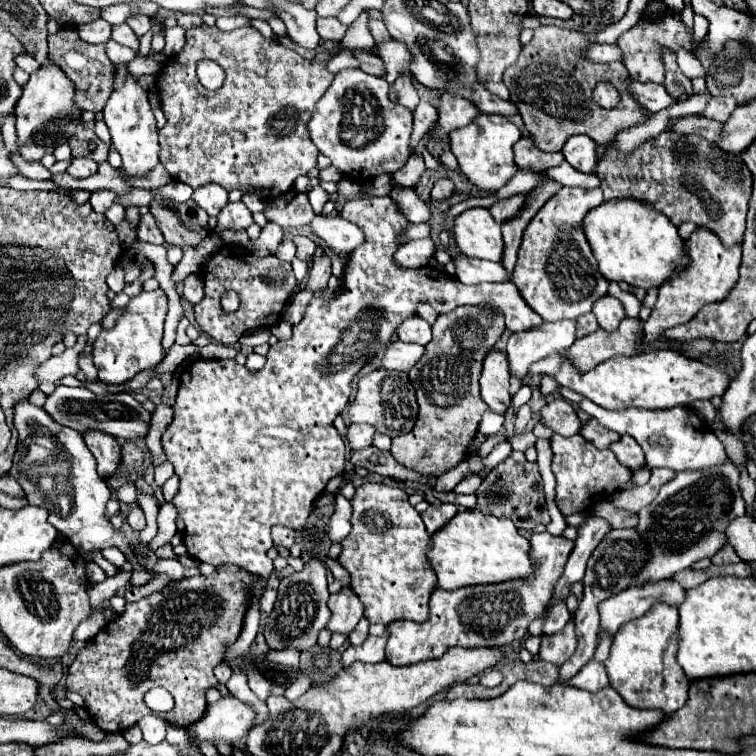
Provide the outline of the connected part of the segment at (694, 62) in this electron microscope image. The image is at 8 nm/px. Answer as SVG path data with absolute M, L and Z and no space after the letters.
M680 49L680 51L678 51L678 65L680 65L682 73L684 73L686 77L690 77L690 79L694 79L694 77L704 77L704 75L706 75L704 69L702 69L702 63L698 61L698 57L692 55L692 53L688 53L686 49Z

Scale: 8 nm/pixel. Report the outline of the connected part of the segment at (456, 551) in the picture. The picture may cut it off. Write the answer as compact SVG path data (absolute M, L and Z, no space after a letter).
M472 509L456 513L438 533L432 535L432 547L426 553L426 559L436 573L438 587L458 589L466 585L530 577L534 565L530 563L528 549L530 543L518 533L510 519L496 519Z

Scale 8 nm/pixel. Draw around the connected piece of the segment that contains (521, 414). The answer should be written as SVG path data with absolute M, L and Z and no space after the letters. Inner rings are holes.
M522 405L522 407L518 409L518 413L516 413L516 425L514 425L514 427L516 427L516 433L522 433L522 431L526 429L530 417L532 417L530 407L528 407L528 405Z

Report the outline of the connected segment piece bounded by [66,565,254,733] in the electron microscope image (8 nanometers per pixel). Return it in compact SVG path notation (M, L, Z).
M226 565L218 567L210 577L198 575L180 579L158 593L152 593L136 603L128 603L124 615L118 615L106 623L104 629L92 641L88 641L84 649L80 649L68 669L70 673L66 677L66 687L84 697L92 721L106 733L122 733L136 725L144 715L150 715L152 709L146 707L144 695L152 687L166 687L176 701L176 707L170 713L160 713L160 717L170 725L190 727L206 711L206 691L218 685L212 671L222 663L224 645L232 645L242 631L252 581L254 577L250 573Z

